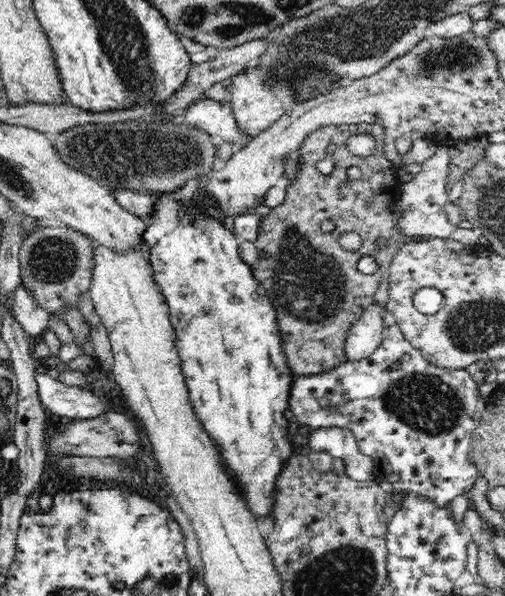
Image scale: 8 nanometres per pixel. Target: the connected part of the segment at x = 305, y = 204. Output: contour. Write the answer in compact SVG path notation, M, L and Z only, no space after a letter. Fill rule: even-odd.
M376 124L320 128L302 146L300 153L304 158L305 166L298 183L288 186L286 204L274 208L270 216L262 219L258 240L254 244L259 250L259 260L251 267L251 271L276 310L283 349L288 357L290 369L300 376L322 373L344 362L343 340L349 326L358 318L363 308L374 301L378 280L384 273L389 272L394 254L406 244L406 238L402 238L393 230L399 215L396 208L401 183L394 168L382 160L382 131ZM358 134L373 138L376 152L365 157L352 154L348 150L347 142L350 136L358 136ZM352 168L360 170L360 178L350 178L348 172ZM324 220L332 220L336 223L337 228L332 234L321 231L320 226ZM346 232L356 232L361 236L363 245L360 250L350 252L338 243L340 234ZM379 236L388 237L390 243L384 252L376 250L374 244ZM364 256L370 256L376 262L376 271L372 274L364 274L358 268L358 262Z

